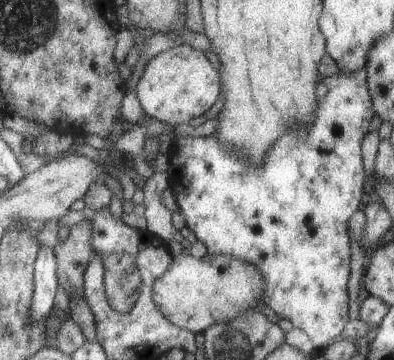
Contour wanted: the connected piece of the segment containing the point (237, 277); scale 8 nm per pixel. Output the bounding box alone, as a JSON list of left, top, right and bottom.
[152,253,263,335]

